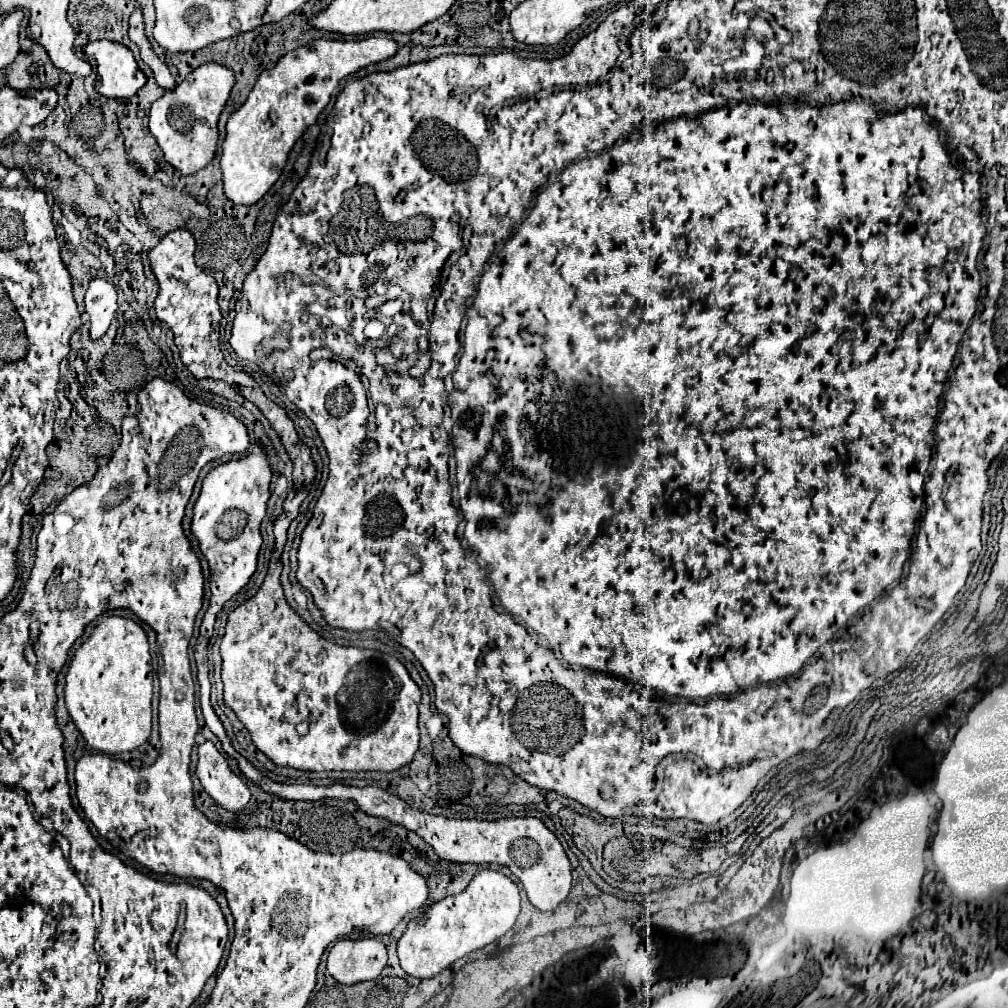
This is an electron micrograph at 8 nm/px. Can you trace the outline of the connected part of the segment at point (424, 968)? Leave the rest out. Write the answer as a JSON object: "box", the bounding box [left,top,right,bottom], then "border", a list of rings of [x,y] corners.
{"box":[398,870,520,978],"border":[[[486,870],[486,908],[470,908],[466,894],[446,896],[434,902],[422,920],[410,920],[406,932],[398,940],[400,966],[414,978],[434,978],[438,972],[448,968],[458,958],[492,944],[504,936],[520,914],[518,886],[496,870]]]}

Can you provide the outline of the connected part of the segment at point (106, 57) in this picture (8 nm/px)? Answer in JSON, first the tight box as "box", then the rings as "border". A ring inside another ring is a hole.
{"box":[82,40,146,98],"border":[[[94,40],[82,50],[86,56],[96,60],[96,72],[100,76],[98,92],[106,98],[134,96],[146,84],[146,74],[138,68],[132,50],[124,44],[112,40]]]}

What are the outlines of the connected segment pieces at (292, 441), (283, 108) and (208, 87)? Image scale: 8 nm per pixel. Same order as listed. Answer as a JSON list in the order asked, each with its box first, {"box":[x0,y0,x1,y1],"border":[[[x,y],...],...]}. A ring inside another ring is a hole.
[{"box":[220,406,420,772],"border":[[[272,406],[268,410],[268,420],[274,432],[280,436],[280,442],[284,444],[292,460],[292,468],[294,468],[292,478],[296,486],[288,492],[288,498],[284,500],[284,510],[274,520],[276,544],[270,558],[268,574],[260,590],[256,592],[256,596],[246,600],[228,616],[226,632],[220,642],[224,704],[230,706],[238,716],[238,720],[246,726],[254,746],[278,766],[296,768],[296,770],[354,770],[354,772],[398,770],[410,764],[414,760],[414,752],[418,750],[420,690],[416,682],[410,678],[408,670],[402,666],[402,662],[396,660],[394,656],[376,650],[364,650],[364,648],[344,648],[334,642],[328,642],[320,638],[288,606],[280,584],[280,572],[282,572],[280,554],[286,544],[286,530],[290,522],[298,516],[298,508],[308,494],[306,488],[312,482],[316,468],[310,456],[310,448],[302,444],[302,440],[296,434],[294,422],[286,416],[286,412],[280,406]]]},{"box":[220,36,396,204],"border":[[[368,36],[364,40],[314,40],[308,46],[288,52],[274,68],[260,74],[248,100],[226,124],[220,162],[226,198],[234,204],[256,204],[280,178],[292,146],[306,128],[318,120],[340,80],[370,64],[388,60],[396,54],[396,48],[396,42],[388,36]]]},{"box":[150,62,234,174],"border":[[[206,62],[192,70],[184,82],[168,90],[150,108],[150,132],[158,140],[166,160],[182,174],[194,174],[210,164],[216,154],[218,118],[234,86],[234,72],[226,66]]]}]

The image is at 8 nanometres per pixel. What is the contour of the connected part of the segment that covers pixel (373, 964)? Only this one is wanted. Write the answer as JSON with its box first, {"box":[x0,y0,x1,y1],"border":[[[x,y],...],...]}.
{"box":[328,938,386,986],"border":[[[378,938],[340,940],[328,952],[330,976],[348,986],[378,978],[386,962],[386,946]]]}

